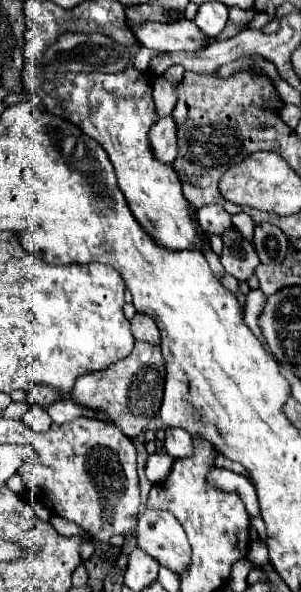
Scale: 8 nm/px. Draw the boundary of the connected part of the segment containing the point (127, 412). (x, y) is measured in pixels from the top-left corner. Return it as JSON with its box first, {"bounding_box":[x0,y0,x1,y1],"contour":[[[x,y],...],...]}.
{"bounding_box":[71,342,165,440],"contour":[[[137,342],[127,358],[119,360],[117,364],[111,364],[107,370],[79,376],[71,390],[71,400],[87,410],[103,414],[127,438],[133,440],[143,430],[147,430],[149,422],[157,416],[163,398],[163,382],[165,382],[165,366],[161,348]]]}

